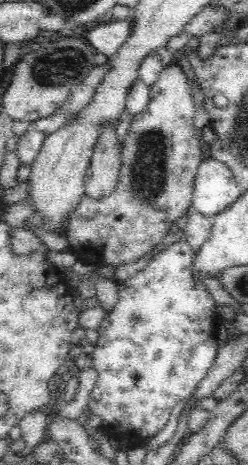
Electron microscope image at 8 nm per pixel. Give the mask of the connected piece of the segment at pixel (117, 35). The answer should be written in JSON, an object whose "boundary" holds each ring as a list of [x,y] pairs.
{"boundary":[[[113,20],[109,24],[100,24],[92,31],[87,32],[85,43],[95,51],[95,54],[109,57],[119,50],[119,46],[123,44],[123,40],[127,36],[127,30],[127,20]]]}

